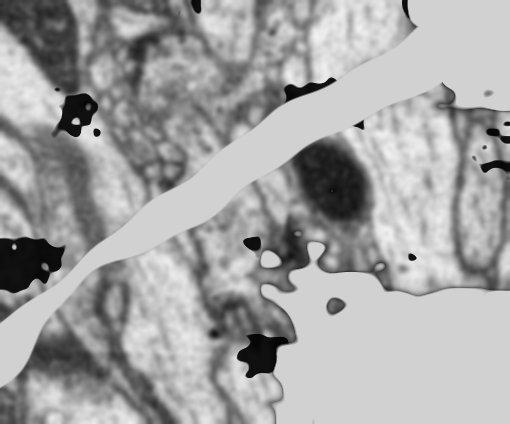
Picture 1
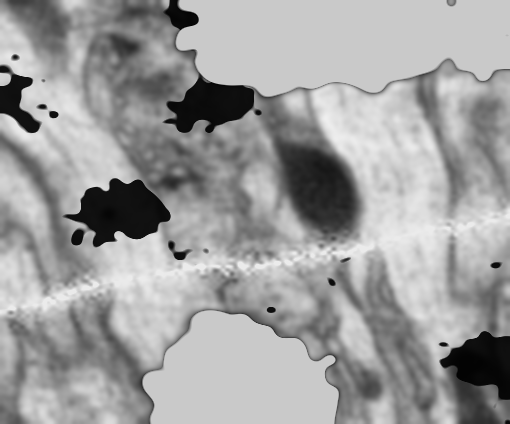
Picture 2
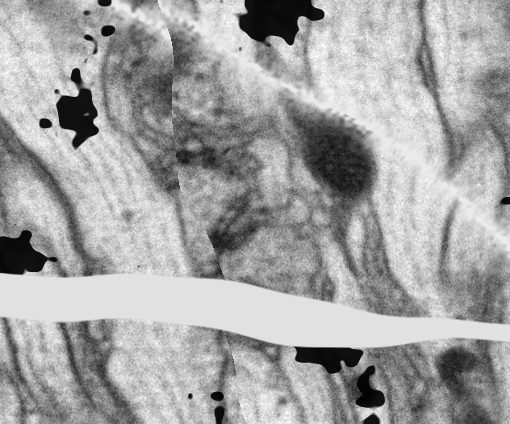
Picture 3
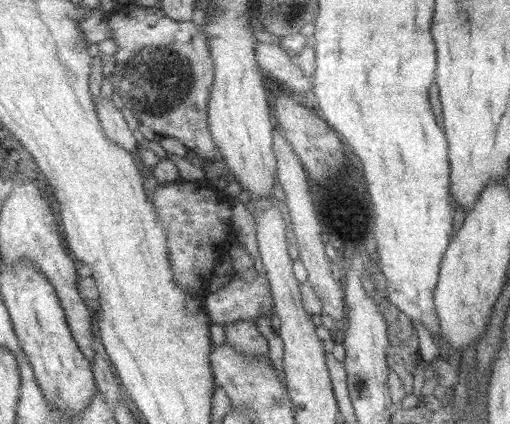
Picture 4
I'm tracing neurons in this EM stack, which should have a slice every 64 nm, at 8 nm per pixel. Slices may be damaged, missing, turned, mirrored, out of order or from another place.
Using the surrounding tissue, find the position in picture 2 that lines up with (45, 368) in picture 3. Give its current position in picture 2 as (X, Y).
(45, 317)

